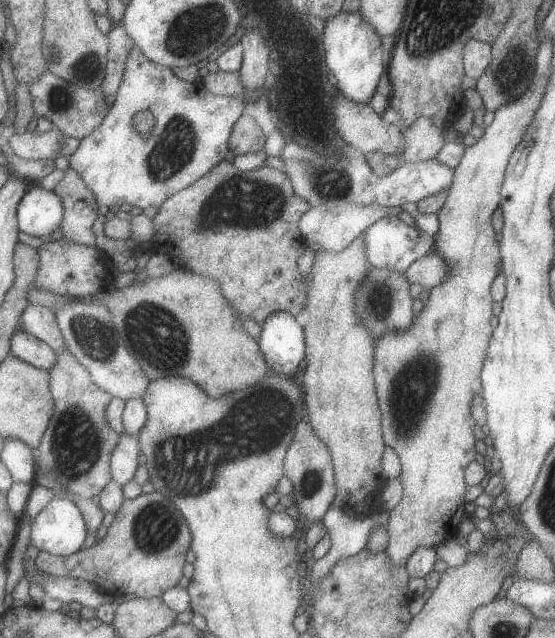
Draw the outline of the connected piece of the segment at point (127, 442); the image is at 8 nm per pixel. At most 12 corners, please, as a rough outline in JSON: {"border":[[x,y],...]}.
{"border":[[121,434],[114,451],[113,473],[123,485],[136,479],[142,441]]}

